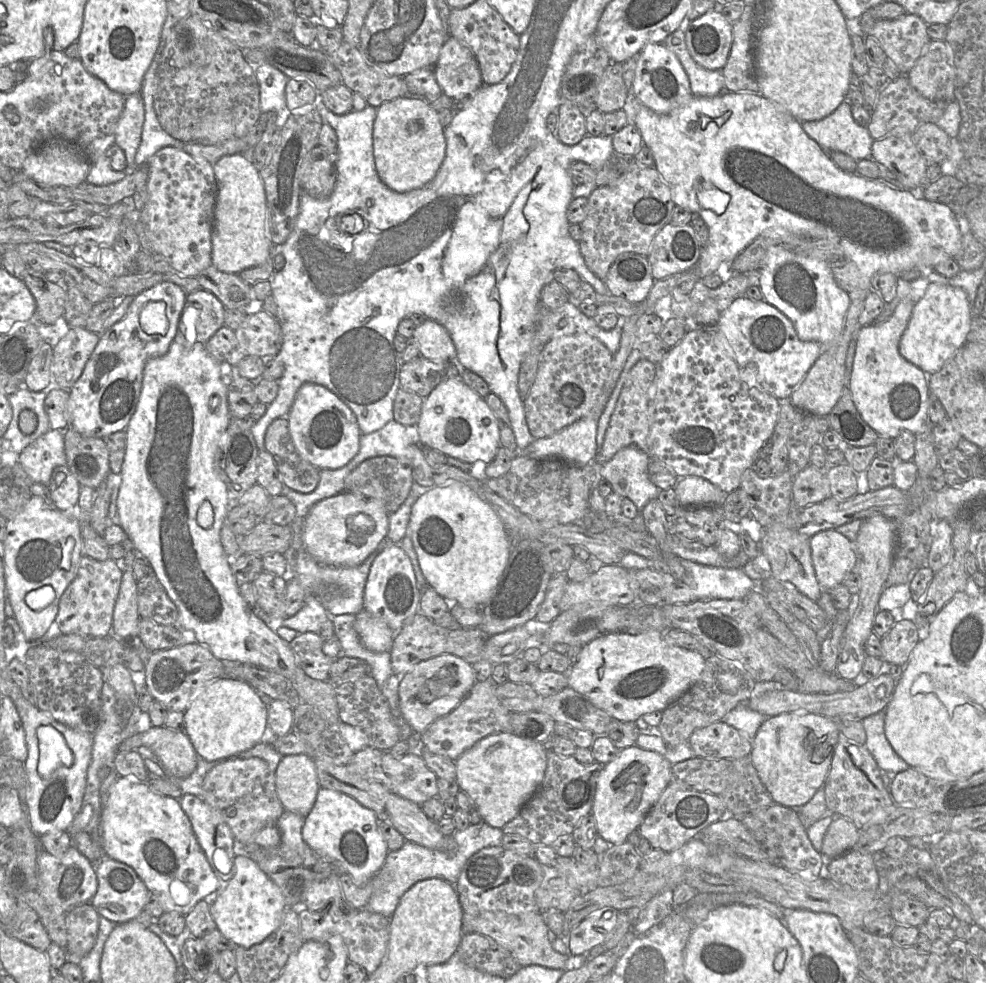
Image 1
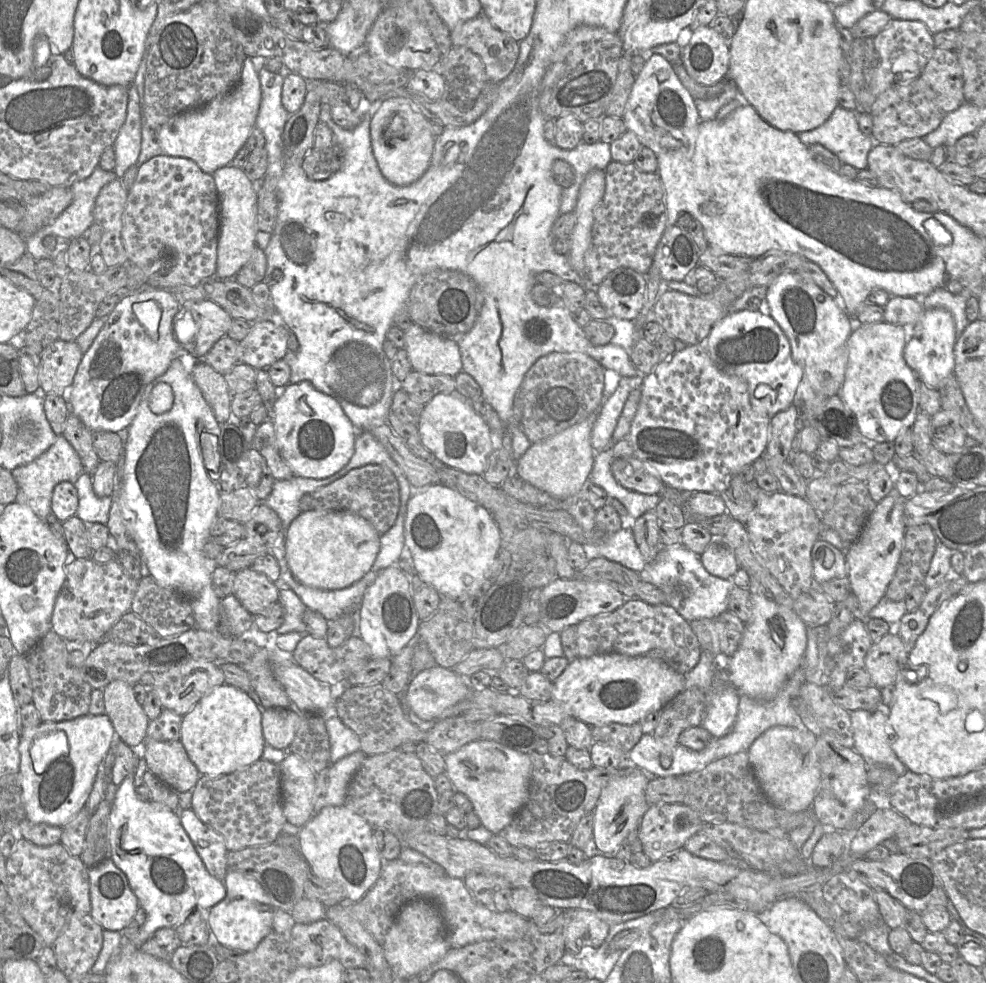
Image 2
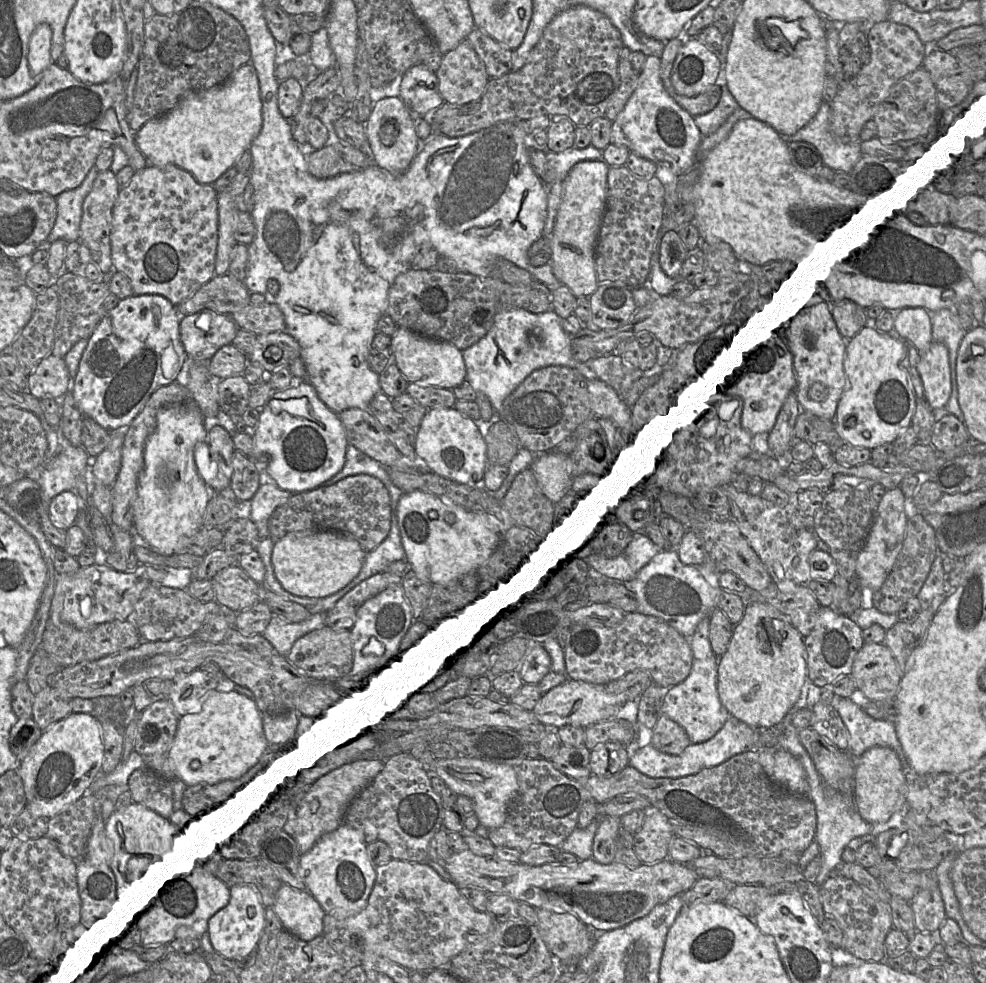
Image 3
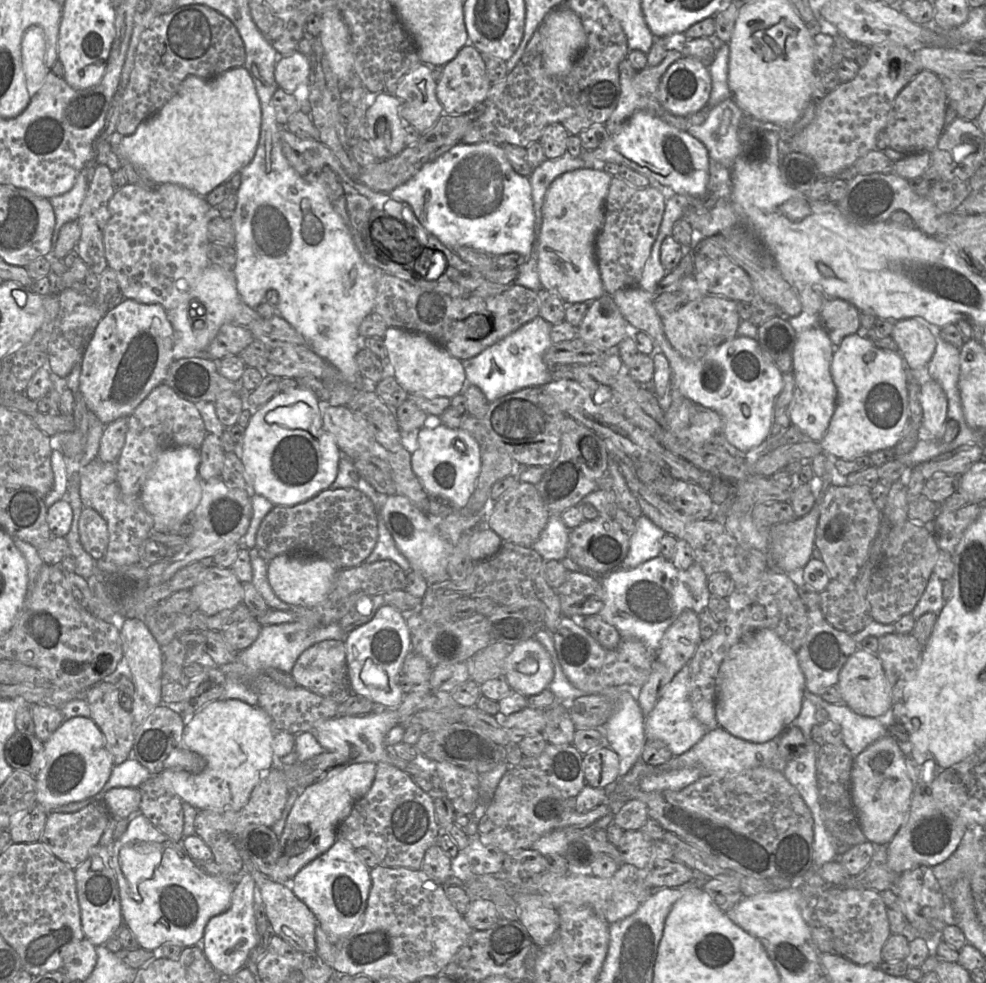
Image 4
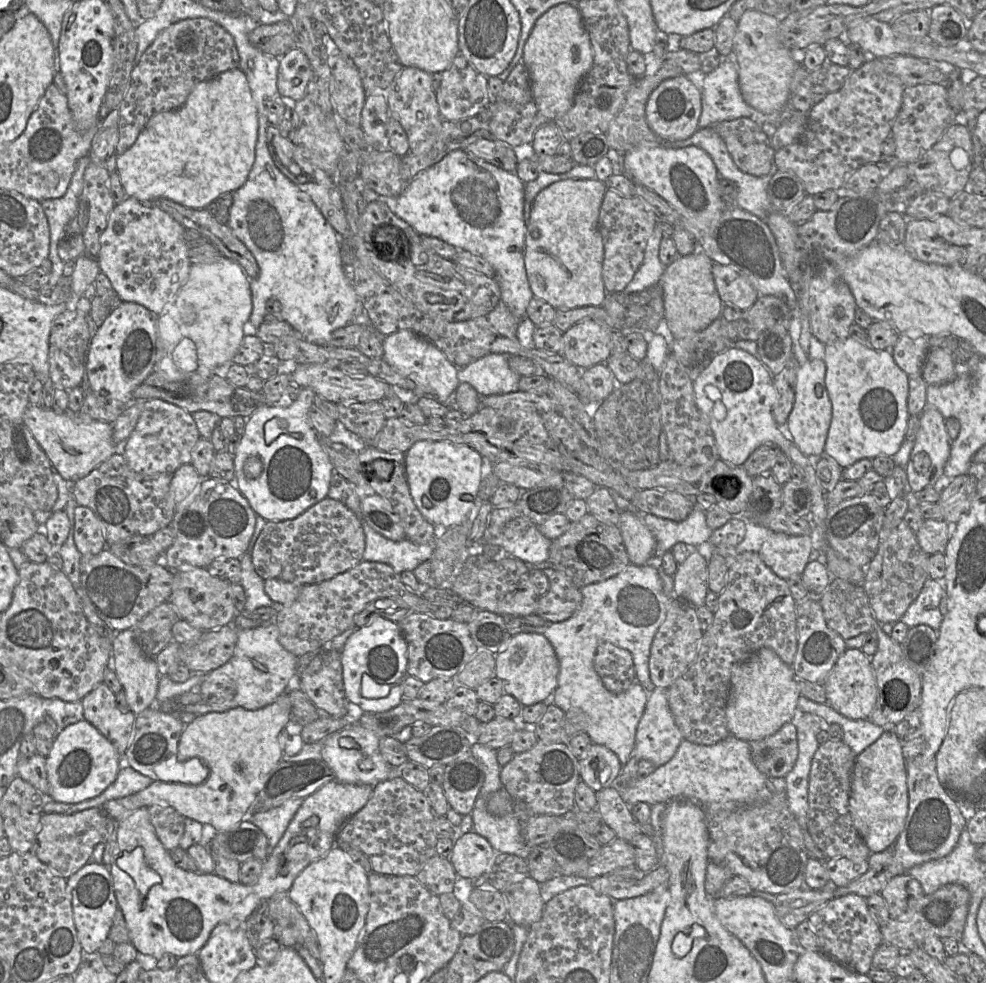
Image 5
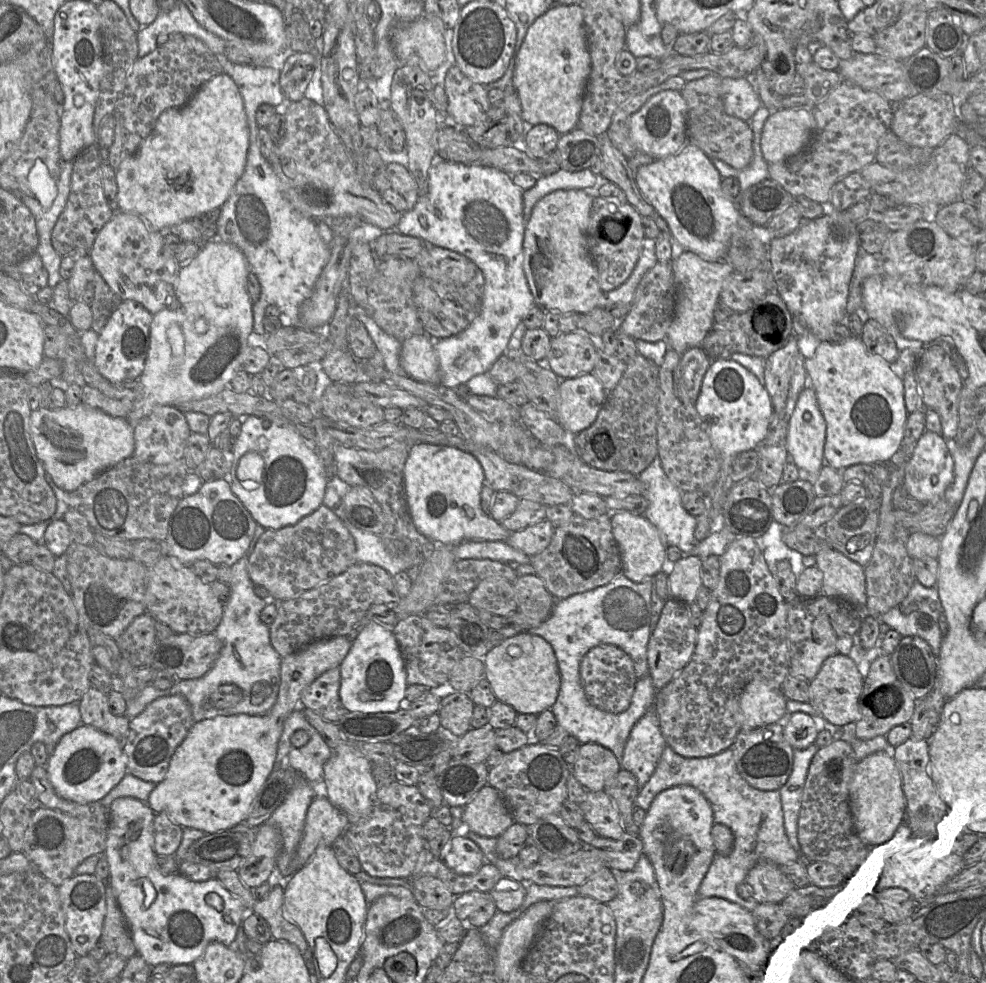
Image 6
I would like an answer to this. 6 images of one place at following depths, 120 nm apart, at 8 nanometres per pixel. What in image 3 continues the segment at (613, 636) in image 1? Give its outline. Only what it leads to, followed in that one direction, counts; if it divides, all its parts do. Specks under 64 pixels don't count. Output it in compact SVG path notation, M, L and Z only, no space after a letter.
M566 676L560 685L543 693L532 712L538 722L550 729L557 729L564 725L586 728L597 722L621 718L622 709L623 707L615 704L615 696L606 692L604 684L572 680Z

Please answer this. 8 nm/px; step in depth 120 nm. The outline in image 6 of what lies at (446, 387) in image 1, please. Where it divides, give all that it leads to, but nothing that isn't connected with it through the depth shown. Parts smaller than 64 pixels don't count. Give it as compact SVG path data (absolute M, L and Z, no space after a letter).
M430 443L410 446L404 486L416 529L436 543L456 546L464 541L506 541L510 533L481 508L484 472L477 458L460 448Z

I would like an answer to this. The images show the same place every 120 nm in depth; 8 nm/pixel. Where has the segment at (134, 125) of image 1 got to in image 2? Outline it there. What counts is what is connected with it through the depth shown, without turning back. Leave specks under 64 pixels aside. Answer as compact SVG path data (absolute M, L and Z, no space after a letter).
M131 84L128 91L127 113L125 121L114 141L114 172L117 178L125 174L128 168L136 165L142 141L141 107L136 86Z

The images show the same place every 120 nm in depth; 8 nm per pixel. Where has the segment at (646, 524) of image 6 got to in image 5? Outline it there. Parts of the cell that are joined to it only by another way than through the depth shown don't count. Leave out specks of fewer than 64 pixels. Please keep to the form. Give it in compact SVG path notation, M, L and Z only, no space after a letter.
M621 512L616 524L631 564L642 566L652 556L655 540L639 513Z

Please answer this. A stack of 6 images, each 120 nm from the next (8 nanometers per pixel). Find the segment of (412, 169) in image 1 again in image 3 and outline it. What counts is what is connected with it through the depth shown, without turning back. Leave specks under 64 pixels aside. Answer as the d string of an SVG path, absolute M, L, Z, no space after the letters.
M385 97L376 103L365 123L365 133L368 149L363 151L372 157L373 163L392 174L408 169L422 144L415 131L414 115L400 97Z

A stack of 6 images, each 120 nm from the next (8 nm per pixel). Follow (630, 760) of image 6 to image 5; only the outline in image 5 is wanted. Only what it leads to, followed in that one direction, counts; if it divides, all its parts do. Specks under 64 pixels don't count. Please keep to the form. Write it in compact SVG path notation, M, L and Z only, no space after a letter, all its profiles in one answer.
M655 688L648 694L644 713L636 729L631 757L635 757L637 760L649 760L656 767L660 767L675 755L683 740L668 705L667 688Z

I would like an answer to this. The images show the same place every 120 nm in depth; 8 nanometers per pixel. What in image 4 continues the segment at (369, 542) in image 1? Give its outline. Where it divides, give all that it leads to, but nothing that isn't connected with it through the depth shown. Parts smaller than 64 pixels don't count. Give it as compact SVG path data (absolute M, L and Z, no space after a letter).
M283 554L268 562L267 576L274 593L284 602L304 607L320 604L328 595L337 570L326 560L303 555Z

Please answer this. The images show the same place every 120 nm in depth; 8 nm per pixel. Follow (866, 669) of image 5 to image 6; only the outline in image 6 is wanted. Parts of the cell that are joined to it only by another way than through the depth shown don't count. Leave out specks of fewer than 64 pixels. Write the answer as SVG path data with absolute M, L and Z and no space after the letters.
M836 653L823 662L815 678L809 682L808 703L829 724L829 727L839 729L856 723L861 718L859 699L864 681L852 658L849 655Z

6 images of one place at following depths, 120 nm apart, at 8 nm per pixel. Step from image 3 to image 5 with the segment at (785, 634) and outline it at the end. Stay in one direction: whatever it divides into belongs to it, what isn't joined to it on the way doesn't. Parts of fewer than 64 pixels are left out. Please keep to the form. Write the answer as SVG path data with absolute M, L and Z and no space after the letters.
M761 648L731 672L726 705L726 722L730 734L747 742L764 739L791 722L801 696L798 679L791 665L784 663L769 648Z

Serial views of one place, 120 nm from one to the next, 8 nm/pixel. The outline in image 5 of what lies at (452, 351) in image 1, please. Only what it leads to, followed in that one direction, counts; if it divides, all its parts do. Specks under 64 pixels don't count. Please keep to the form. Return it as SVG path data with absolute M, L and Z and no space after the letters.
M400 330L382 338L383 359L398 374L412 380L419 393L434 397L442 403L447 403L453 399L460 383L458 379L459 369L430 340L411 330Z

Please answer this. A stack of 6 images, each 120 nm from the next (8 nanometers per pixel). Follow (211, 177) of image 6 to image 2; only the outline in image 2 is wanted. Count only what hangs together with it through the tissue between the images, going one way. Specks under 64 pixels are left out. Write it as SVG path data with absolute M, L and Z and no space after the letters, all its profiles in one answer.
M247 56L243 63L240 81L236 87L200 107L175 115L156 131L156 138L162 154L191 159L202 171L213 174L218 168L231 164L236 153L246 144L252 129L256 126L260 102L259 75L252 59Z

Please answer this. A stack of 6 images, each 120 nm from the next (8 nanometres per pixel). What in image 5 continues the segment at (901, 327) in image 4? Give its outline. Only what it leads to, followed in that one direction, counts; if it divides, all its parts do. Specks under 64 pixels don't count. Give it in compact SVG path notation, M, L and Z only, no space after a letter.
M906 333L899 335L893 347L892 355L896 364L908 376L921 375L926 356L931 349L928 337L930 336L923 335L911 338Z

